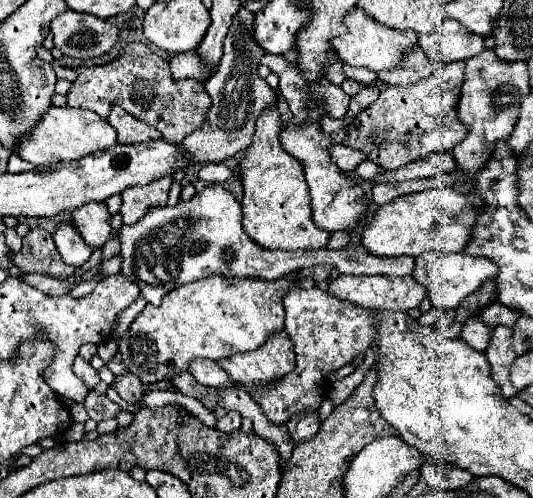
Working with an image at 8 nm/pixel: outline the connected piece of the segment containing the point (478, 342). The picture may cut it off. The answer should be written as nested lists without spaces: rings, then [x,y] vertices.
[[[472,317],[462,327],[462,339],[476,351],[484,351],[492,339],[492,327],[488,327],[480,317]]]

